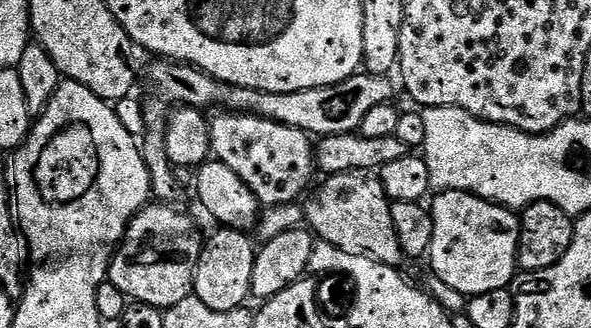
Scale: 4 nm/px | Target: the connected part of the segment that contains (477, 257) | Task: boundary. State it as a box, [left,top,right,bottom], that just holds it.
[427,191,520,297]

